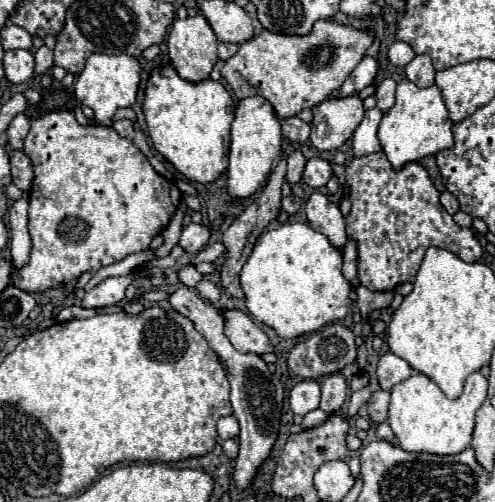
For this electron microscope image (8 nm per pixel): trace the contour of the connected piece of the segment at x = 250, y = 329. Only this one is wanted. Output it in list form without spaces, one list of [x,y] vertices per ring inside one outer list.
[[[223,310],[225,314],[225,334],[237,350],[253,352],[253,354],[267,354],[273,352],[273,344],[267,334],[243,312],[239,310]]]

